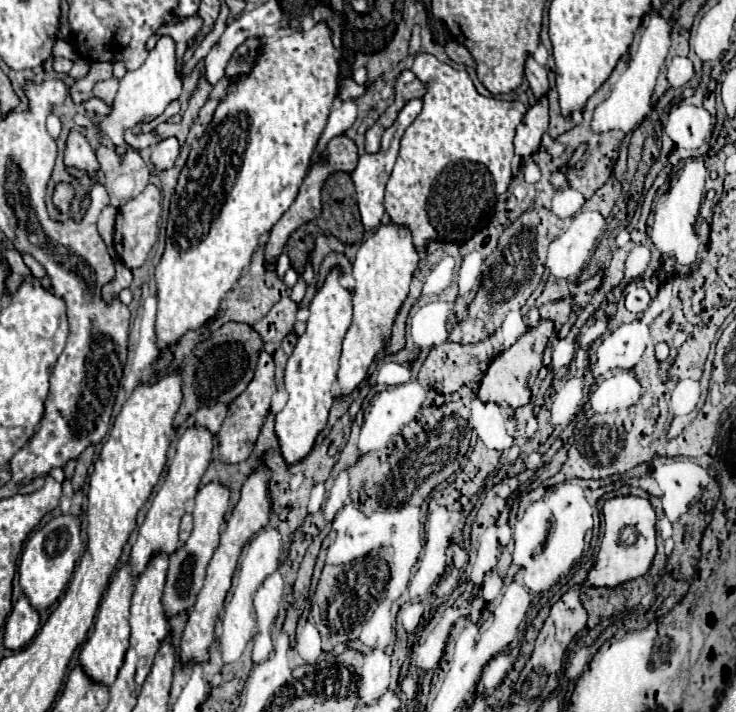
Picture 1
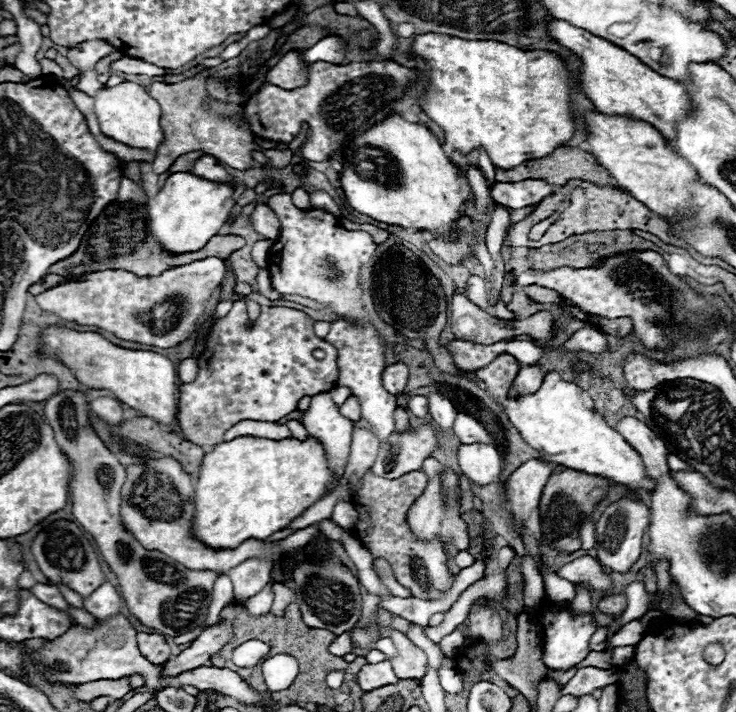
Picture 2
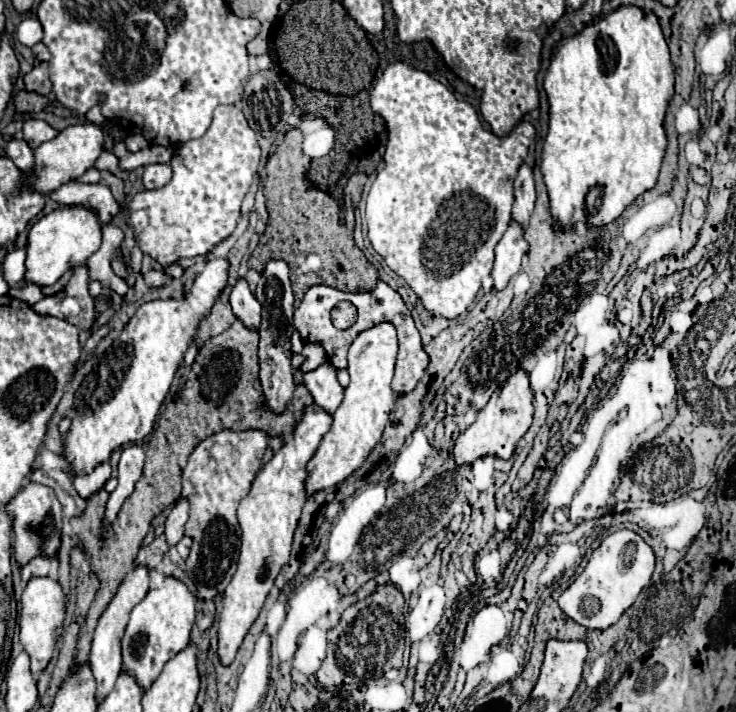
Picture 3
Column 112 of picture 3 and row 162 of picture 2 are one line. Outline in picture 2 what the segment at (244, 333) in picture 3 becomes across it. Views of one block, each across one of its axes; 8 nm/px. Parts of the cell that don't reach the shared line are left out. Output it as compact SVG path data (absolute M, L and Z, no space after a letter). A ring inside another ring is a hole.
M560 146L552 154L540 158L540 160L526 160L524 164L518 164L510 170L496 170L496 180L498 182L518 182L518 180L526 180L526 178L542 178L552 186L564 186L568 180L580 178L580 180L590 180L594 184L618 188L616 182L610 178L610 174L604 168L598 166L594 156L590 156L588 152L584 152L580 148L570 148L570 146Z

